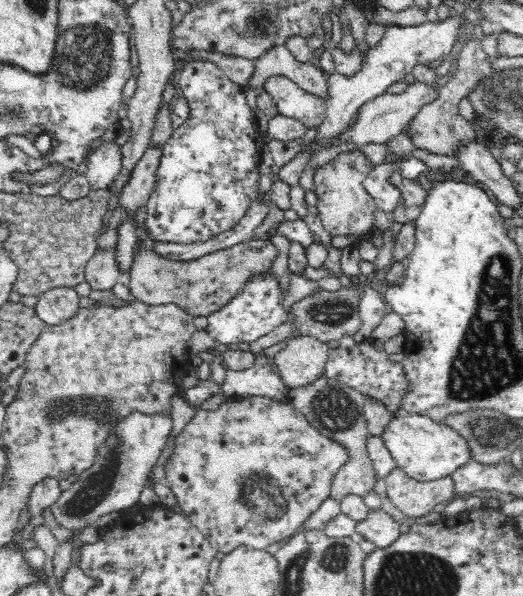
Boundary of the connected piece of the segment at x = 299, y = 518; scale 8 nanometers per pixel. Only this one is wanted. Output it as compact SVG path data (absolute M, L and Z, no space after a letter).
M254 396L243 399L239 402L225 402L214 411L197 411L191 421L185 426L184 430L176 437L175 453L172 459L165 465L166 484L173 490L178 505L183 509L185 515L191 520L191 523L202 533L205 541L211 544L217 555L225 556L233 553L239 545L247 545L252 549L265 550L273 543L283 543L294 534L302 530L305 520L320 505L330 497L331 485L339 469L343 468L350 461L350 452L341 442L325 436L313 427L305 414L297 411L290 401L278 401L269 397Z

